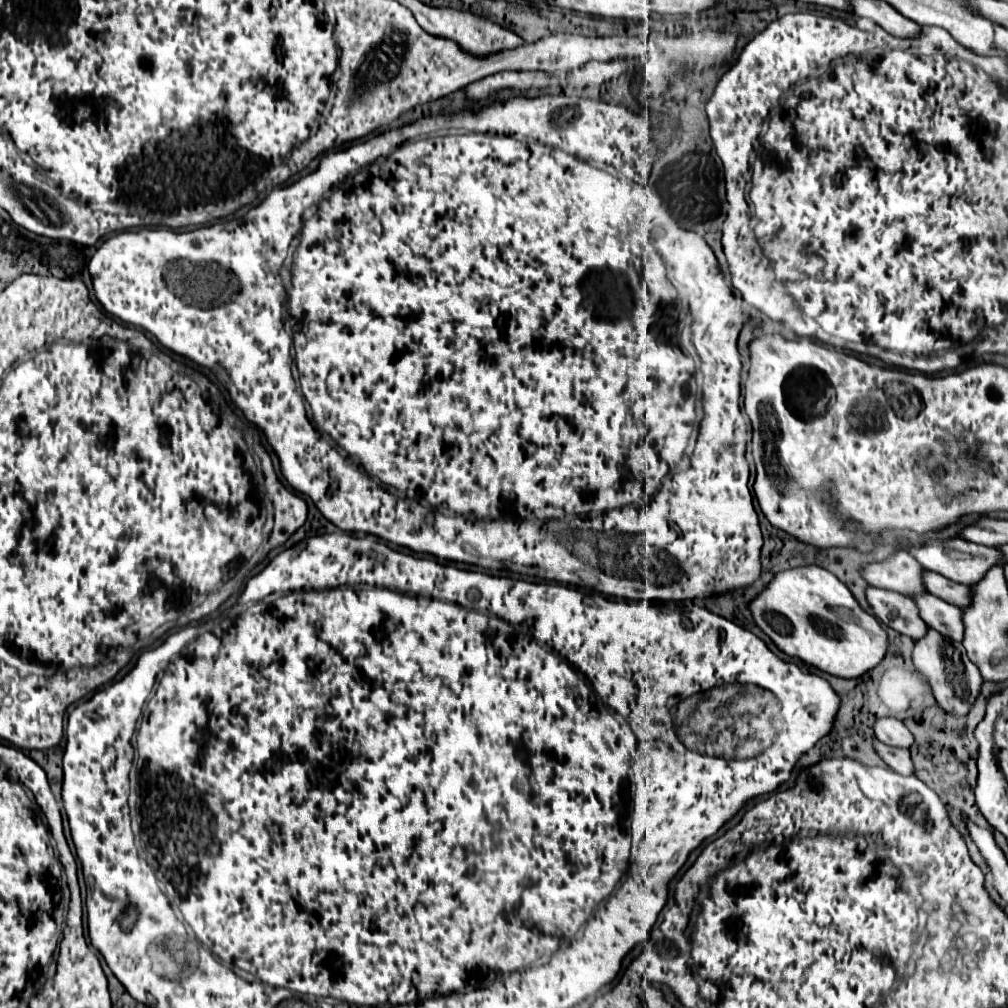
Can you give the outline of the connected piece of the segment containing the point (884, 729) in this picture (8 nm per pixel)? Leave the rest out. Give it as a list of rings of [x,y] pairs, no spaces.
[[[891,716],[877,718],[877,722],[873,724],[873,730],[875,730],[875,736],[889,746],[909,748],[913,744],[911,732],[899,718],[891,718]]]

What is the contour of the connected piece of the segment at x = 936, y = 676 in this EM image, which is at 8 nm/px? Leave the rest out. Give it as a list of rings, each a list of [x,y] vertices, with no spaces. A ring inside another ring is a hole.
[[[927,628],[927,634],[915,640],[915,646],[911,650],[911,662],[915,670],[927,678],[933,690],[933,696],[943,710],[955,712],[955,714],[967,714],[969,706],[973,704],[979,692],[983,678],[977,666],[965,654],[965,648],[961,646],[961,642],[949,642],[949,638],[943,638],[941,634],[937,634],[937,630]]]

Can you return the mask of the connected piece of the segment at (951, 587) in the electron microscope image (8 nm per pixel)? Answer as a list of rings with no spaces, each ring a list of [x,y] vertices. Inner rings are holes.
[[[923,570],[921,572],[921,582],[923,586],[943,598],[945,602],[949,604],[955,604],[955,606],[967,606],[971,602],[971,590],[965,586],[965,584],[959,584],[959,582],[953,582],[937,572],[929,572],[929,570]]]

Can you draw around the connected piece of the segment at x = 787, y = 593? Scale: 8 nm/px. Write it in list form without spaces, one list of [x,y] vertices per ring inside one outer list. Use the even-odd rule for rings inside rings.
[[[821,566],[783,570],[749,602],[749,610],[755,624],[781,652],[839,678],[865,674],[881,662],[887,650],[887,634],[877,618],[861,610],[853,594]],[[765,612],[775,614],[775,618],[763,618]]]

